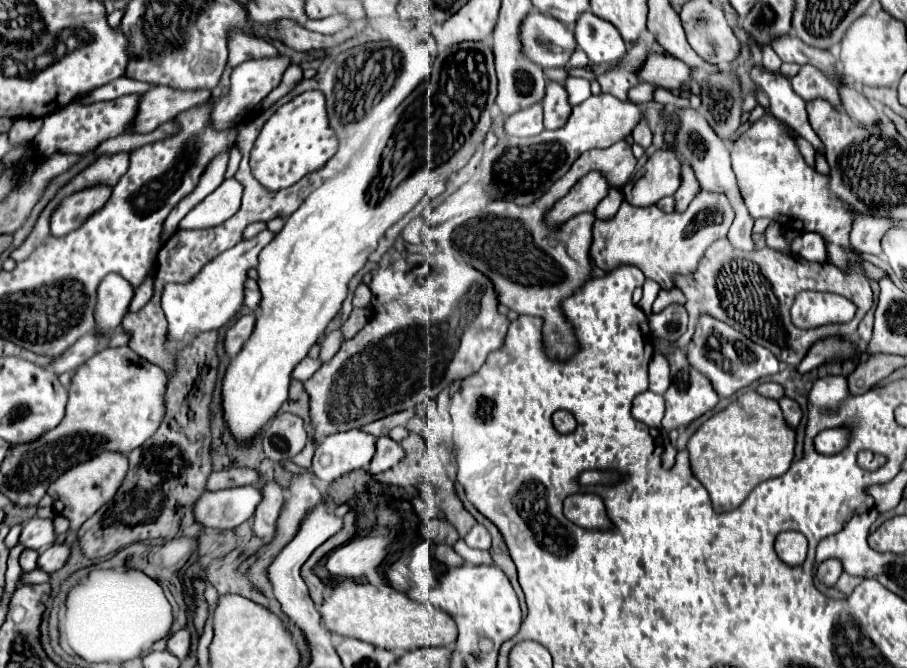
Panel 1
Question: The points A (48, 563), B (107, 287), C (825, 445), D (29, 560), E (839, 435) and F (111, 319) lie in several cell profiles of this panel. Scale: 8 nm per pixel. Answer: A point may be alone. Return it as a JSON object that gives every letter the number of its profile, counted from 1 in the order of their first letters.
{"A":1,"B":2,"C":3,"D":4,"E":3,"F":2}

